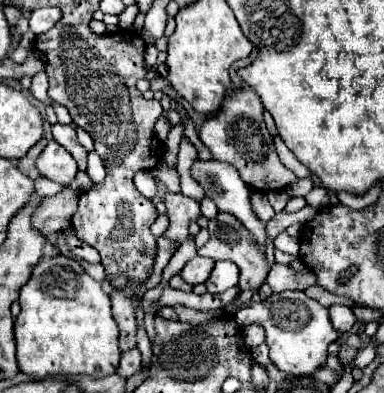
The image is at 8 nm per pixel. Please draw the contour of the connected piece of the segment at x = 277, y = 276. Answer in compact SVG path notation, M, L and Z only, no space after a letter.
M275 264L269 272L267 284L273 292L285 292L285 290L305 290L315 284L313 272L295 272L291 266Z

